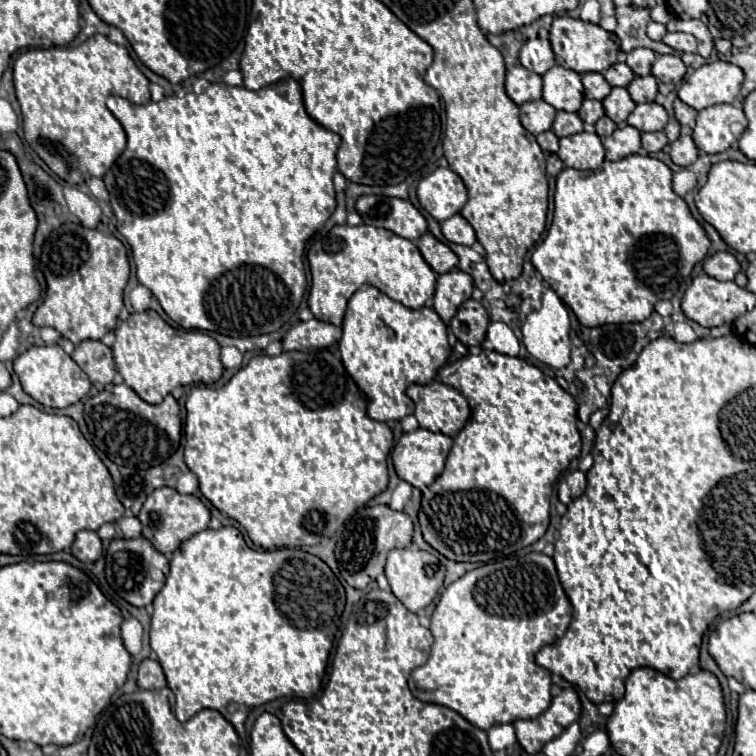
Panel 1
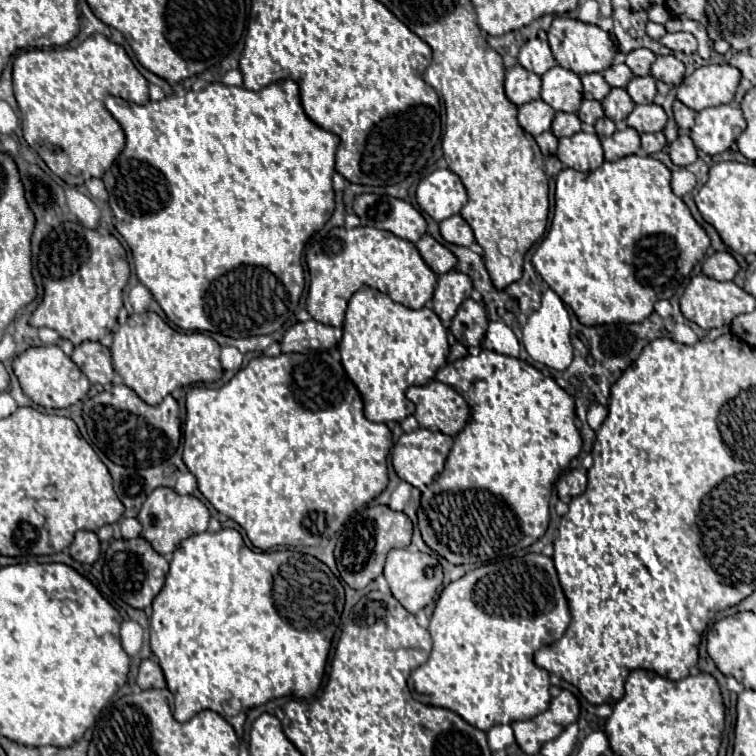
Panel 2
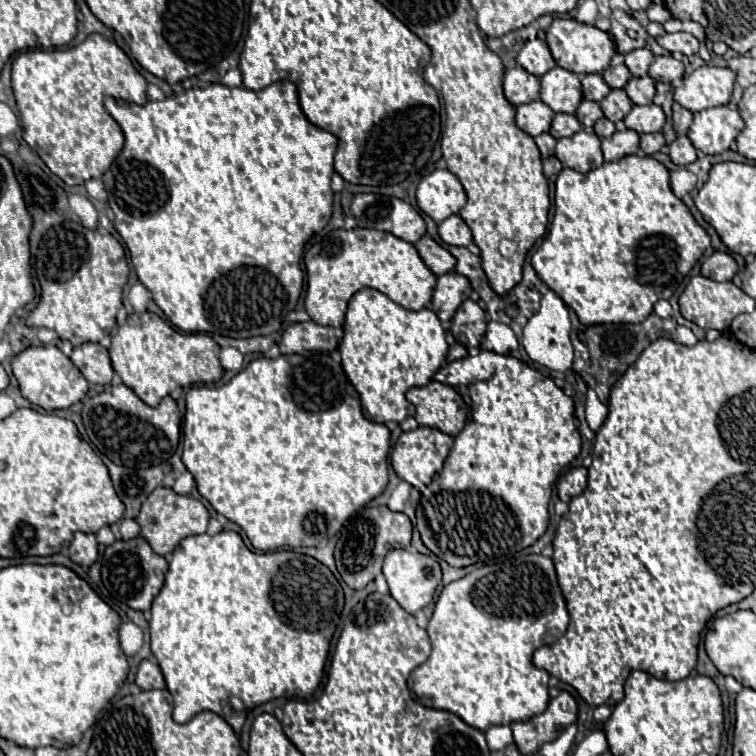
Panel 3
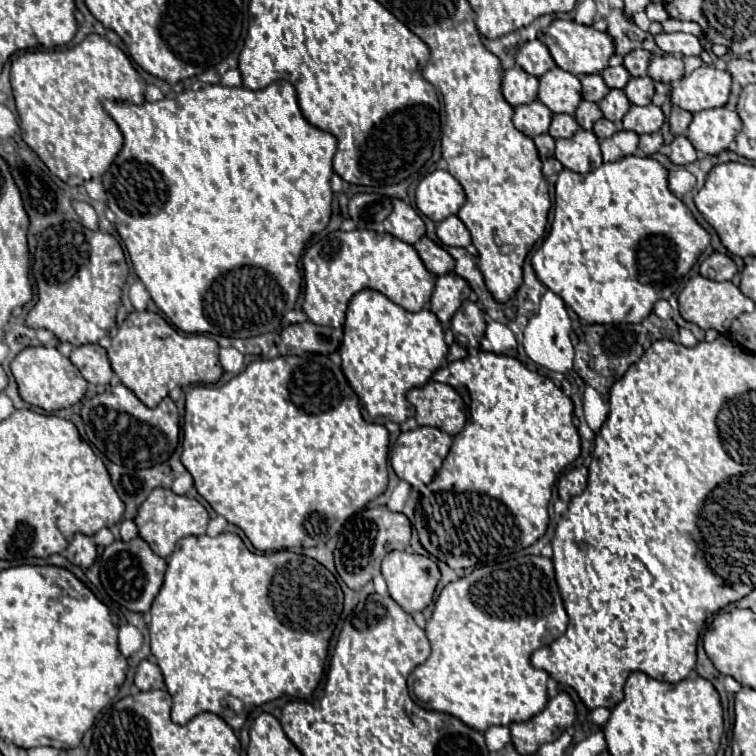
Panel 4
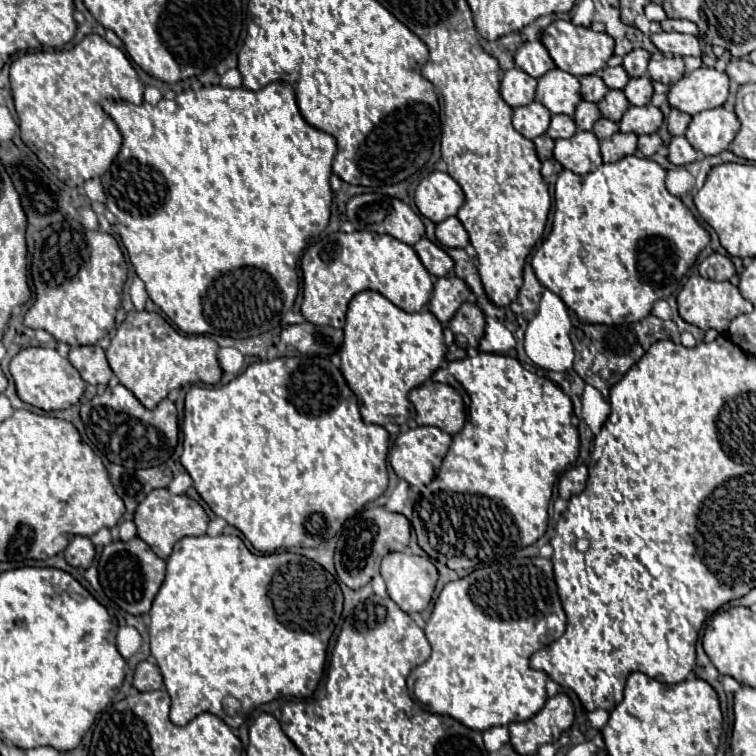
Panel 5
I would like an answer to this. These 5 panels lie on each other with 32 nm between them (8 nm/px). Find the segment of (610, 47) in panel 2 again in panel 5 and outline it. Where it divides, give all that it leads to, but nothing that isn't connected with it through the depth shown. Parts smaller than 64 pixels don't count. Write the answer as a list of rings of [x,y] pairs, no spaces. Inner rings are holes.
[[[554,20],[546,28],[542,42],[548,48],[556,66],[572,76],[586,76],[600,72],[602,68],[606,68],[608,58],[614,54],[614,40],[606,32],[594,32],[592,28],[586,26],[574,26],[568,20]]]

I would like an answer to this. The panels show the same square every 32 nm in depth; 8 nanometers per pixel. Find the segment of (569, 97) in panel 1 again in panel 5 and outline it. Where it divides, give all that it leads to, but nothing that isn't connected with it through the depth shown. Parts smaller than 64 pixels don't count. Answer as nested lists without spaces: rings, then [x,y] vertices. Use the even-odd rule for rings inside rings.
[[[552,68],[544,76],[538,78],[536,100],[544,104],[552,114],[572,116],[578,102],[582,100],[580,82],[576,76],[560,68]]]

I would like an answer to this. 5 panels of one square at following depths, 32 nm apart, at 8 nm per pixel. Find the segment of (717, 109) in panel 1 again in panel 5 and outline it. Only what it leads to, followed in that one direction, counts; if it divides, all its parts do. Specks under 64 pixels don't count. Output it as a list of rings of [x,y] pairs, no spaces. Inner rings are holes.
[[[712,108],[698,112],[688,130],[686,138],[692,144],[694,150],[714,156],[730,148],[730,142],[740,130],[740,122],[736,112],[730,112],[726,108]]]

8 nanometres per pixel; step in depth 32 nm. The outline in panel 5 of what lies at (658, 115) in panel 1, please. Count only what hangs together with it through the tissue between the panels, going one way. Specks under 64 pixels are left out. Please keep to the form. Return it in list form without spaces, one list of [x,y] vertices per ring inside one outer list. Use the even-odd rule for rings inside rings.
[[[648,104],[648,106],[630,106],[628,112],[622,116],[620,130],[622,132],[634,132],[634,134],[652,134],[656,132],[664,122],[664,116],[660,108]]]

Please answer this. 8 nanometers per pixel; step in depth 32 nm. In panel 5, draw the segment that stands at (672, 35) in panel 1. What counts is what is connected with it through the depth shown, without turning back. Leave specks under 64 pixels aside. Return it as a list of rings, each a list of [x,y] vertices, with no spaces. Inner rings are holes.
[[[658,32],[658,34],[652,34],[652,42],[664,54],[674,54],[674,56],[700,56],[702,54],[700,40],[690,34]]]

